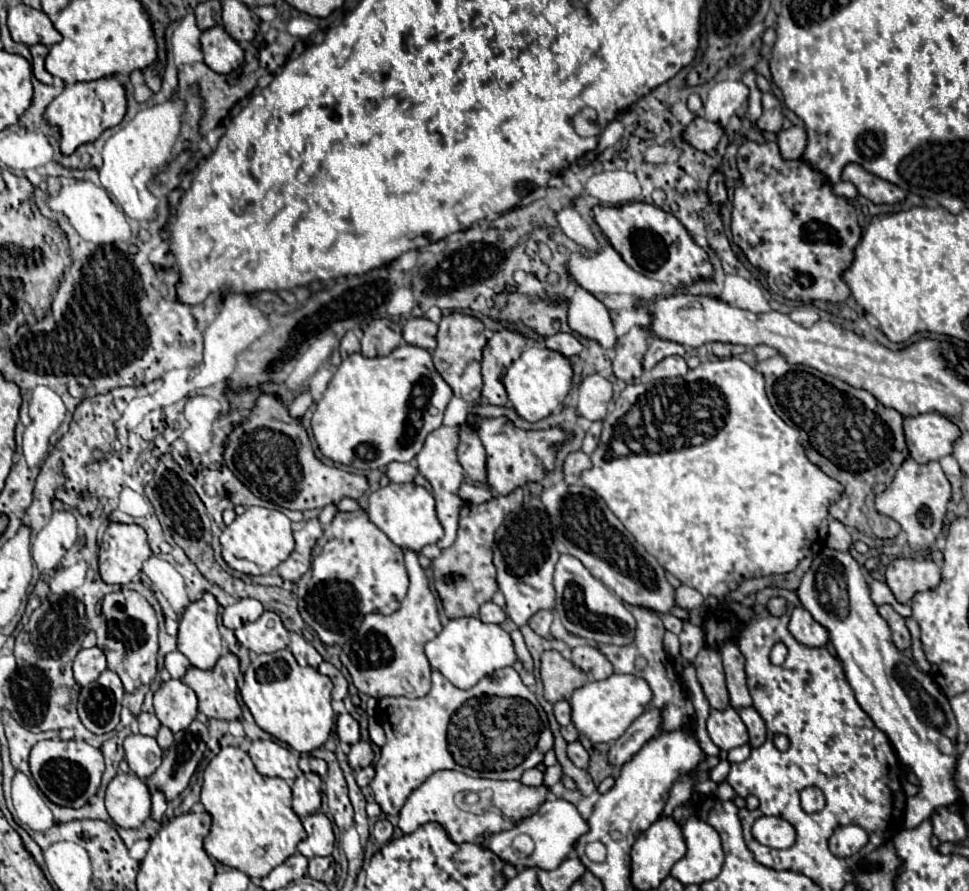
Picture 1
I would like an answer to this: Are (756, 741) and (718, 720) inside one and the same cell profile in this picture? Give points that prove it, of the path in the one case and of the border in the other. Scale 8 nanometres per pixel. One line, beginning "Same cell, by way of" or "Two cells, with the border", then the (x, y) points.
Two cells, with the border (739, 712), (739, 717), (741, 717), (741, 719), (743, 720), (743, 723), (745, 724), (745, 727), (748, 731), (748, 744)

